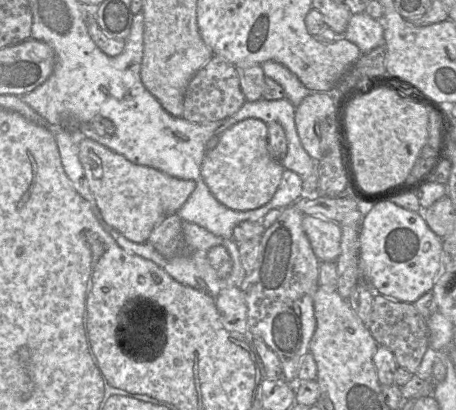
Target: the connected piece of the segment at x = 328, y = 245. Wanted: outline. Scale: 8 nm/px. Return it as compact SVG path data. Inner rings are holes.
M305 215L303 229L312 249L321 262L335 262L341 251L341 226L330 219Z

